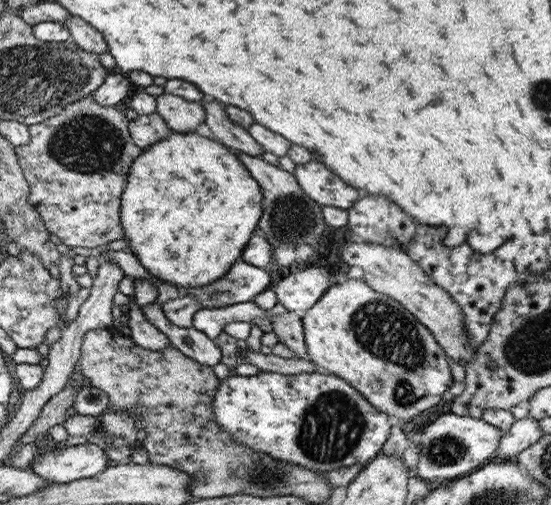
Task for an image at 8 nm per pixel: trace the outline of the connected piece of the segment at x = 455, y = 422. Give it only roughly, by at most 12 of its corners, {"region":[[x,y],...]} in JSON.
{"region":[[450,412],[418,435],[413,476],[438,485],[486,465],[504,432]]}

